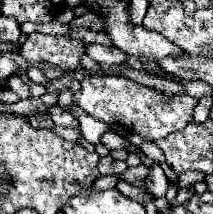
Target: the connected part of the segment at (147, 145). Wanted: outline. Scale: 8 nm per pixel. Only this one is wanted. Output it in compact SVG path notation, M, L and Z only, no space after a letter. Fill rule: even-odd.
M143 140L141 144L139 144L139 150L143 150L143 154L147 154L149 158L153 158L155 162L163 162L165 158L163 158L163 152L153 144L153 142L149 142L149 140Z

